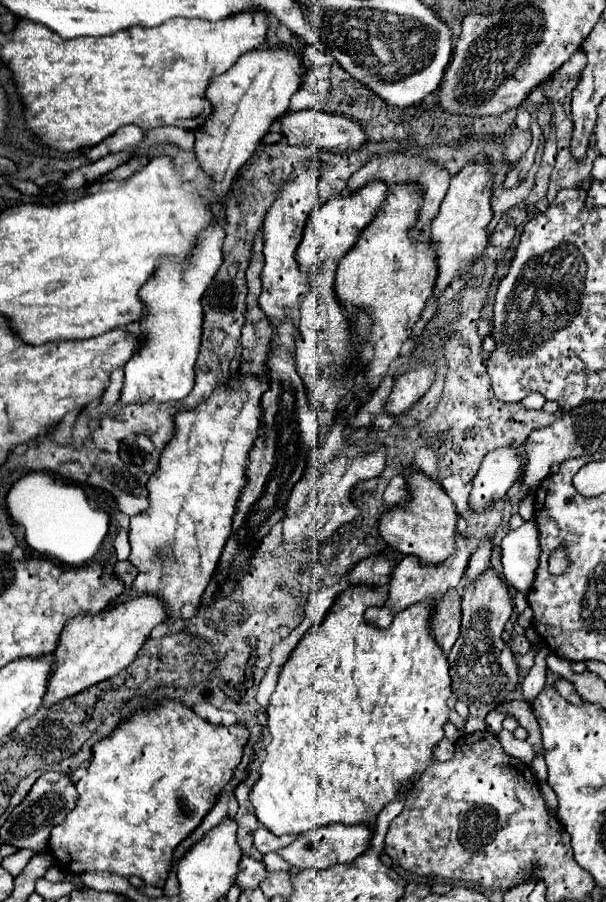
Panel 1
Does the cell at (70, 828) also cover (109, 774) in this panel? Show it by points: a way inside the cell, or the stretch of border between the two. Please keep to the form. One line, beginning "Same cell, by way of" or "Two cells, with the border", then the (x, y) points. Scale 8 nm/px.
Same cell, by way of (91, 811), (94, 786)

